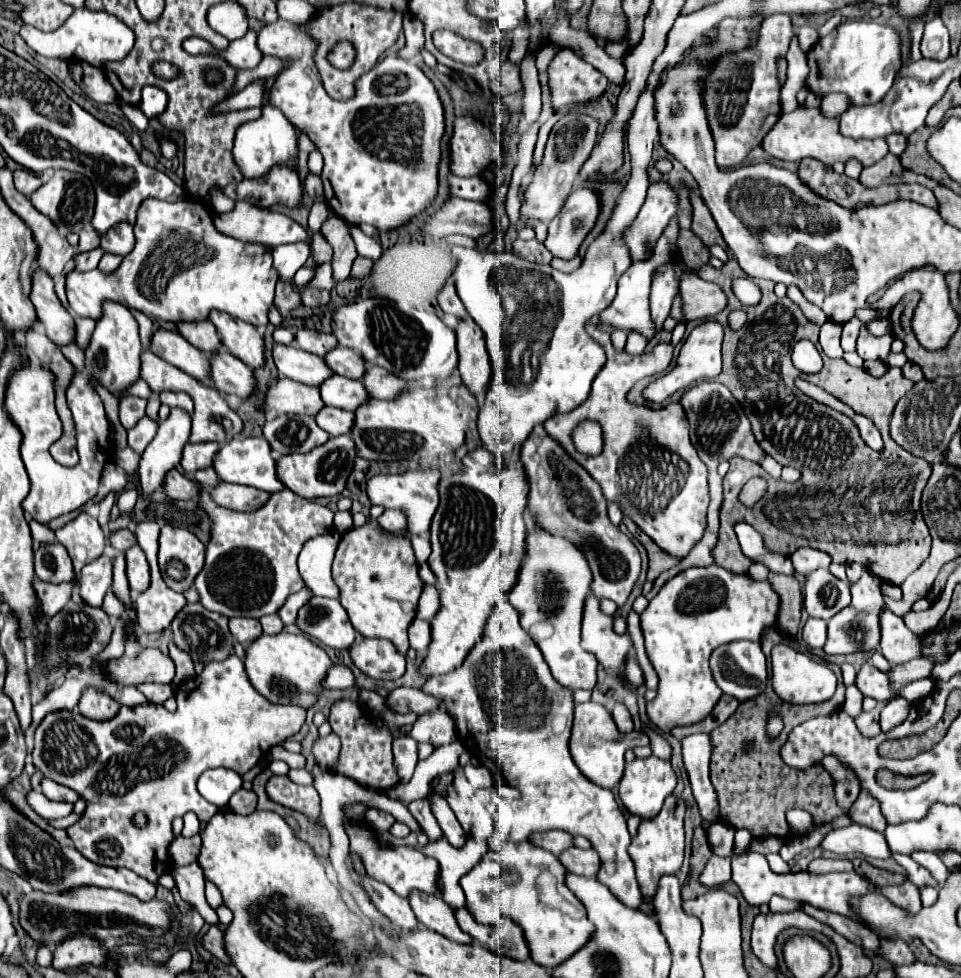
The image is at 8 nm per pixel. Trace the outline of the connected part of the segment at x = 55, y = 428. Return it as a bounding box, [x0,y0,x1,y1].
[5,358,113,524]

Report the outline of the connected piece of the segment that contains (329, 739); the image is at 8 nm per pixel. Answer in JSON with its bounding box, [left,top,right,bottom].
[313,734,339,770]

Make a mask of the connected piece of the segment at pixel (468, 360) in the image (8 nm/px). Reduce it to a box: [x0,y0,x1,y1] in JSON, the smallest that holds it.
[457,318,491,396]

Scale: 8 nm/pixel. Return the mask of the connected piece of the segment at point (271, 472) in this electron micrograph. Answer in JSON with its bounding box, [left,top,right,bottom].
[215,438,285,492]

